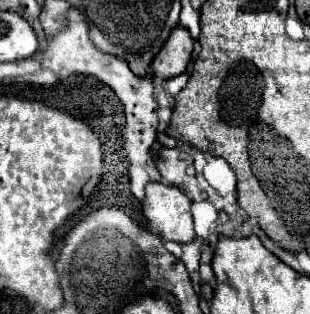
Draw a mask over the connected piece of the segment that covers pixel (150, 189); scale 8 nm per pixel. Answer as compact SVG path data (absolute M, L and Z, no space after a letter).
M148 183L142 213L162 239L190 243L196 237L190 205L192 201L178 187Z

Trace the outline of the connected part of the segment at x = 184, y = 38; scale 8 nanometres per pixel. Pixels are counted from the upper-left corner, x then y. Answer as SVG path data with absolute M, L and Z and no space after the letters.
M176 27L166 39L162 51L152 61L152 73L160 79L172 79L186 71L186 65L192 57L192 37L186 29Z

